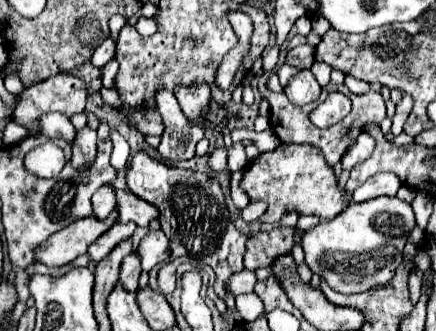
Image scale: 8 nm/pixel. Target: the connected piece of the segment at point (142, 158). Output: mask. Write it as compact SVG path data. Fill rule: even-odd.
M138 152L130 158L130 166L126 170L126 186L132 194L160 210L160 224L170 240L172 256L188 256L190 260L208 264L214 270L216 290L224 290L228 276L244 268L242 258L248 236L236 230L236 226L230 222L224 192L216 178L204 172L170 168L150 158L146 152Z

